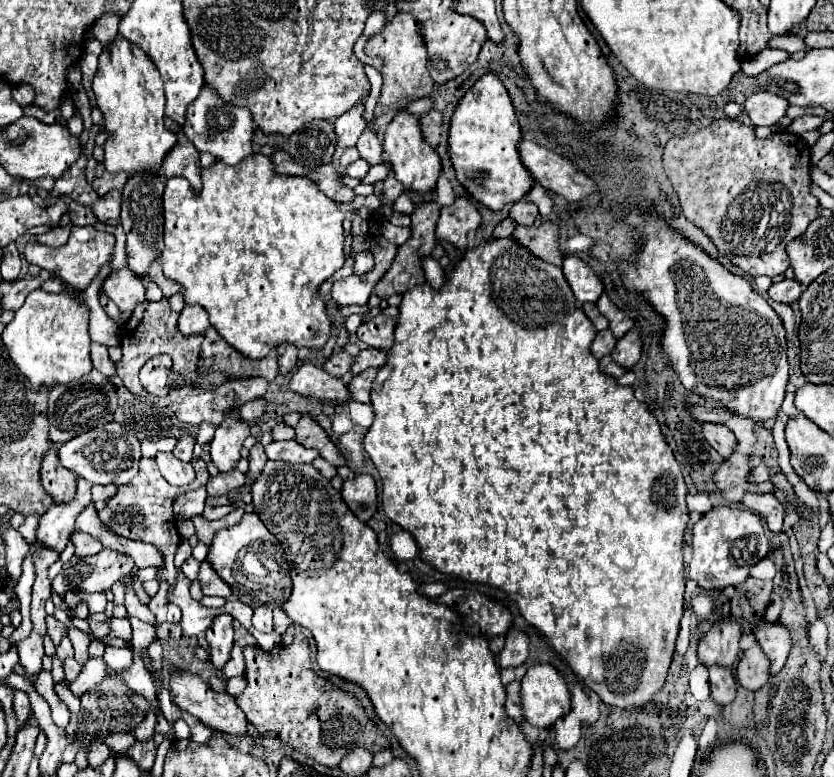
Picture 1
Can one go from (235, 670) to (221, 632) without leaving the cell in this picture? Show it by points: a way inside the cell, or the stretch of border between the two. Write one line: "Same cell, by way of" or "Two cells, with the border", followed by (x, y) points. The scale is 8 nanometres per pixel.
Two cells, with the border (224, 670), (226, 667), (226, 663), (230, 660), (230, 655), (235, 642)

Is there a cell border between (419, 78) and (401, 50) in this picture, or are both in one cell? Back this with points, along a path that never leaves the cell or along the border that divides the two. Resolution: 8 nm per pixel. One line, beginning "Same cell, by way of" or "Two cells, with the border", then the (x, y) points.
Same cell, by way of (411, 76)

